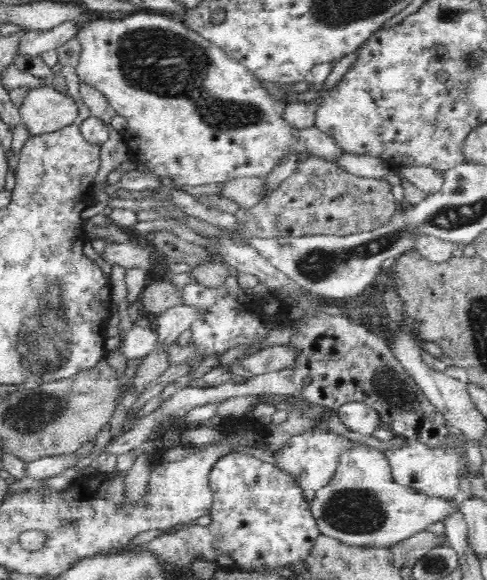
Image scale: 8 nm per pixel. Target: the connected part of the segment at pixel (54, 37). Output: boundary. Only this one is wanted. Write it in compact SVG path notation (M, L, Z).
M66 20L54 28L33 30L20 37L19 54L24 56L40 56L46 50L58 48L64 42L77 36L81 24L73 20Z

